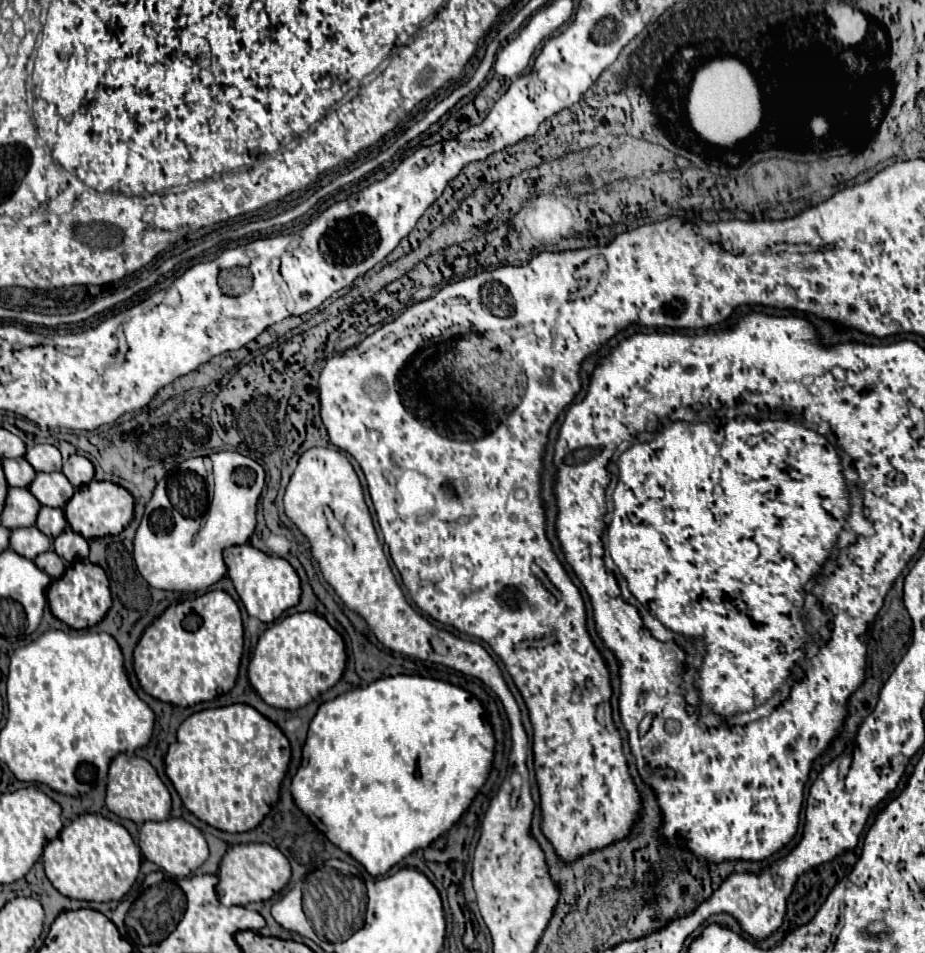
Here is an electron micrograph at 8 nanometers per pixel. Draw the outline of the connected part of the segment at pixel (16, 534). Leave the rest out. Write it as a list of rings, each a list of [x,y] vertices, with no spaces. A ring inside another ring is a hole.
[[[37,526],[19,528],[11,532],[11,550],[15,550],[17,554],[29,560],[47,552],[49,548],[51,548],[51,540]]]

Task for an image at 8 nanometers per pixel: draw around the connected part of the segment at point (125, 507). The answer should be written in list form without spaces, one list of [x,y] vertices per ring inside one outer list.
[[[89,482],[85,488],[79,488],[75,492],[75,498],[67,502],[65,506],[65,518],[69,526],[81,534],[83,538],[103,538],[103,536],[115,536],[119,534],[133,518],[133,496],[115,482]]]

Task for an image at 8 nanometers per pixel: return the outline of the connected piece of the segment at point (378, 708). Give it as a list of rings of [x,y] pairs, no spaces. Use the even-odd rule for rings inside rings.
[[[389,676],[375,680],[369,686],[361,686],[355,690],[349,690],[329,702],[323,702],[313,716],[309,724],[309,732],[302,749],[302,760],[297,774],[291,782],[291,794],[295,804],[301,808],[301,812],[317,822],[317,828],[345,854],[355,858],[371,876],[383,876],[389,872],[395,864],[399,864],[405,856],[419,848],[427,848],[433,840],[437,840],[441,834],[445,834],[453,824],[459,822],[459,818],[465,814],[465,810],[475,800],[477,792],[485,784],[491,764],[493,764],[493,752],[495,752],[495,736],[491,724],[485,720],[485,708],[483,704],[469,694],[467,690],[453,686],[443,680],[435,678],[423,678],[423,676]]]

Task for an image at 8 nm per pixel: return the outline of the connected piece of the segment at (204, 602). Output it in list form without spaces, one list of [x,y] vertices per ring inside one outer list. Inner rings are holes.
[[[221,590],[208,591],[207,594],[203,594],[195,598],[195,600],[187,600],[187,602],[179,602],[175,606],[169,606],[145,632],[143,632],[143,638],[139,640],[139,646],[135,648],[135,674],[137,674],[137,680],[141,684],[141,688],[151,694],[153,698],[161,700],[161,702],[167,702],[167,704],[173,704],[173,706],[193,706],[197,702],[209,702],[225,692],[229,692],[233,686],[235,686],[235,680],[237,680],[237,672],[239,672],[239,662],[241,662],[241,652],[243,652],[243,624],[241,624],[241,612],[239,612],[239,606],[237,602],[227,594],[227,592]]]

